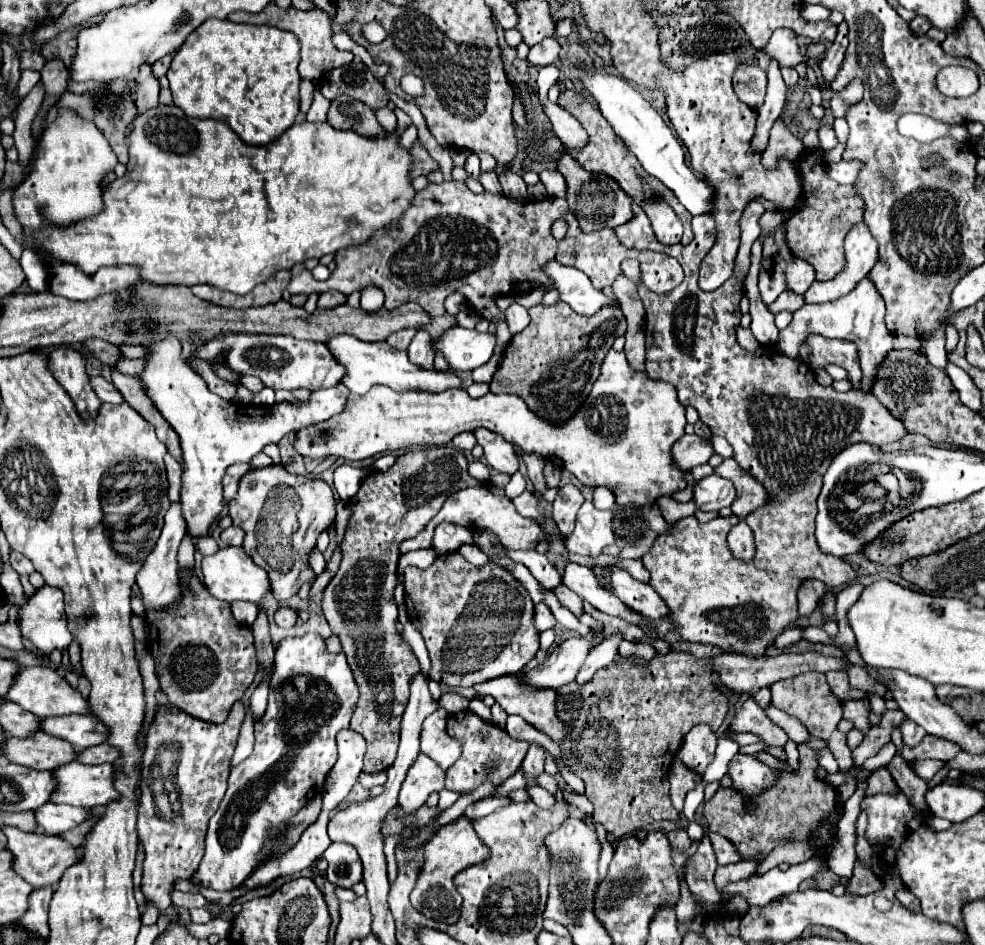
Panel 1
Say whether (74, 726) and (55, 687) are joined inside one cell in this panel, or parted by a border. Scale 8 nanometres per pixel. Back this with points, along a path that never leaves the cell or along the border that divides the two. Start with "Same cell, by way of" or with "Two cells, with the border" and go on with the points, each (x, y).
Two cells, with the border (42, 720), (46, 718), (61, 718), (62, 716), (67, 715), (77, 716), (92, 714)

